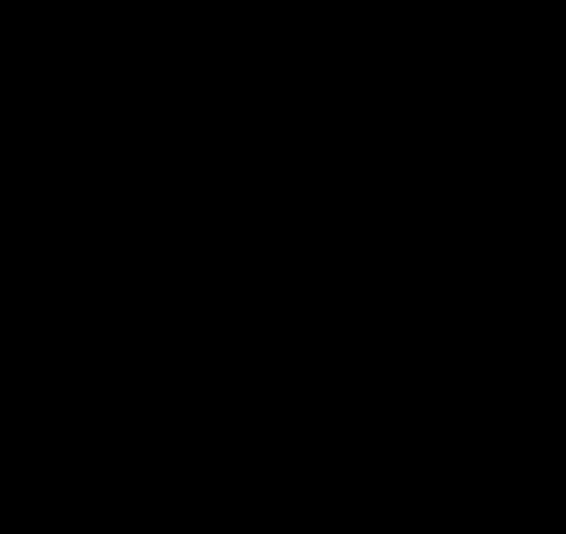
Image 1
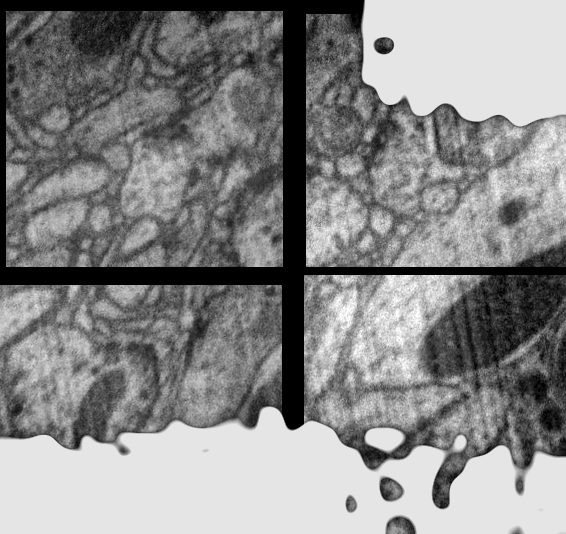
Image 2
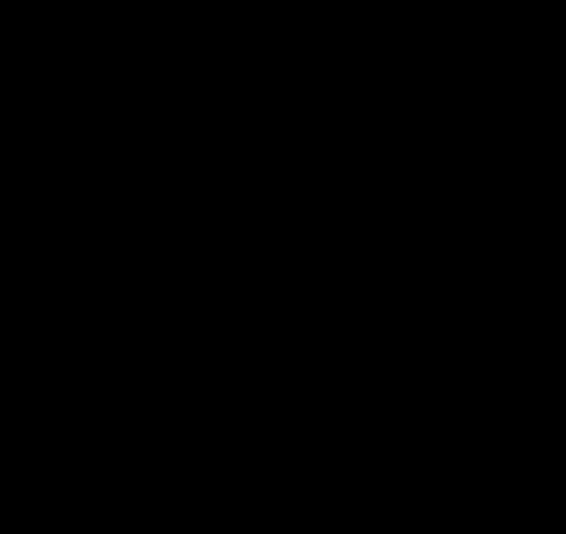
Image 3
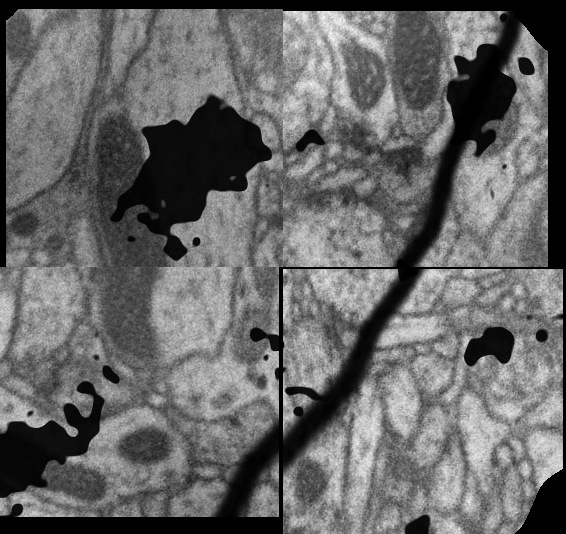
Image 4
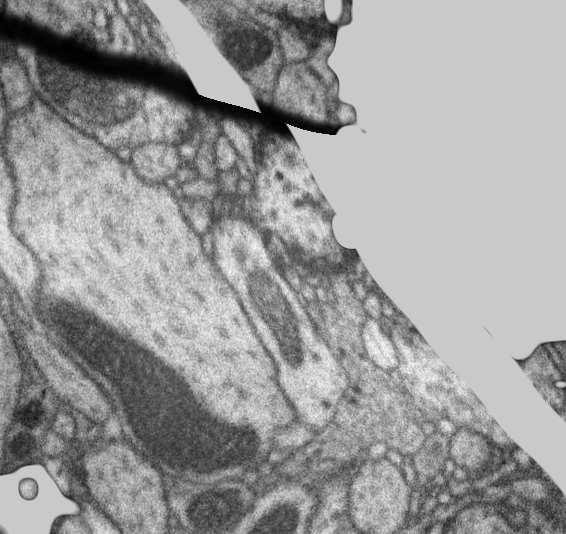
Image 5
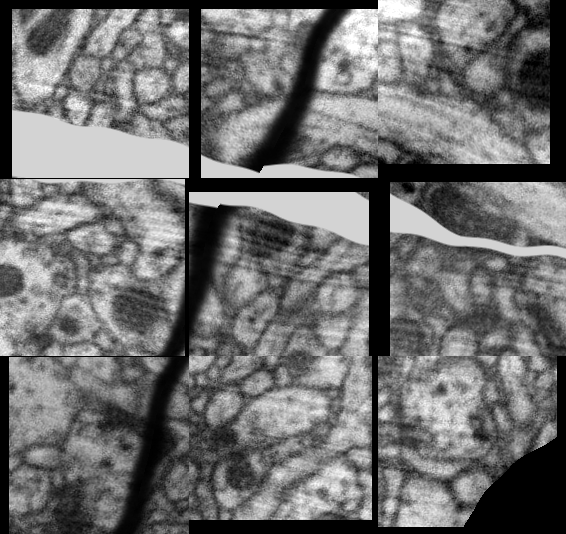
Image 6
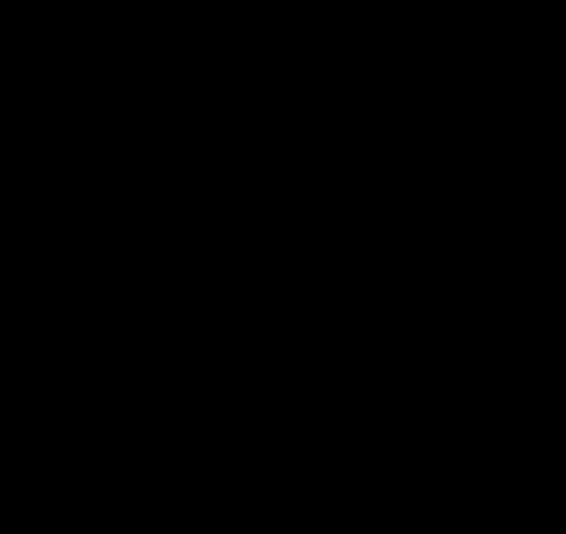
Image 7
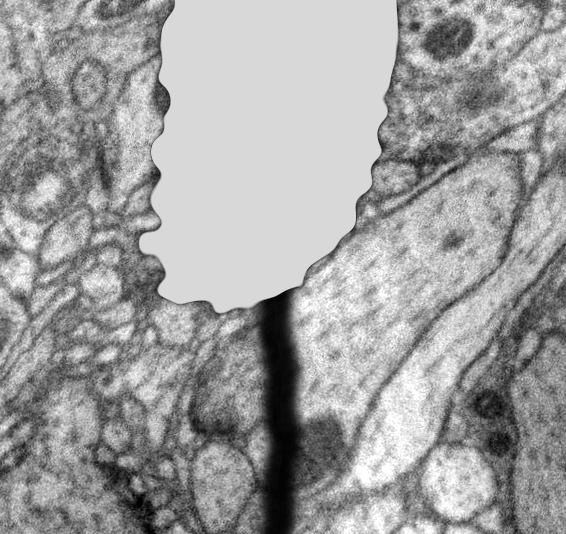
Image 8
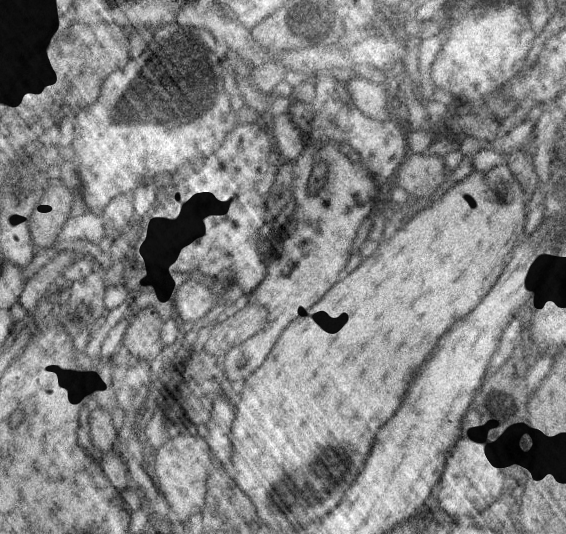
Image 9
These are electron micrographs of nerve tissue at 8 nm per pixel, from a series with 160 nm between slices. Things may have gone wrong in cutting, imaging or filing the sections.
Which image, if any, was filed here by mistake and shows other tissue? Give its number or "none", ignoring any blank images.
6

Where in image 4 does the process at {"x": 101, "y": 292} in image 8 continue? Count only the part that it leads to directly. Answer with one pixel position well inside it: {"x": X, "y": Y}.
{"x": 432, "y": 372}

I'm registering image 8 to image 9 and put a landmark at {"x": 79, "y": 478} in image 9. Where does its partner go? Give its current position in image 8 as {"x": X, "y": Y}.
{"x": 97, "y": 477}

